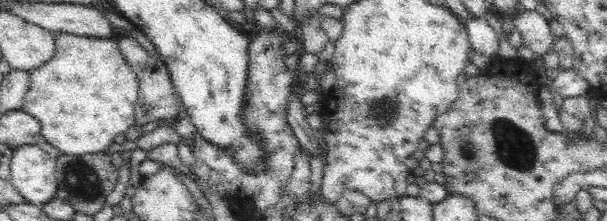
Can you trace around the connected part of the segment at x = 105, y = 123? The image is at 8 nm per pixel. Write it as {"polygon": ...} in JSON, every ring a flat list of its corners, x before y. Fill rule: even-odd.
{"polygon":[[54,33,54,37,55,54,30,72,30,87,21,110,39,121,42,141,63,154,105,153,116,136,135,126,135,73,121,55,117,41,63,33]]}

